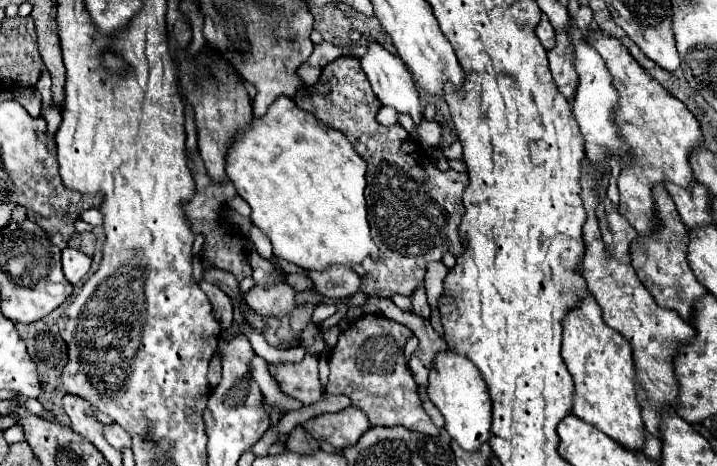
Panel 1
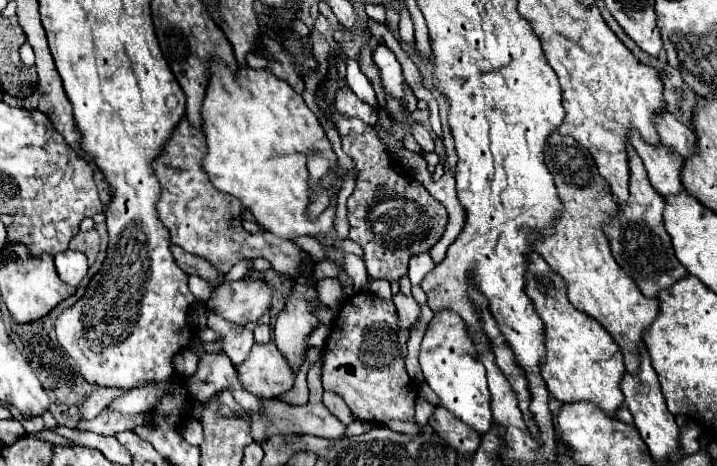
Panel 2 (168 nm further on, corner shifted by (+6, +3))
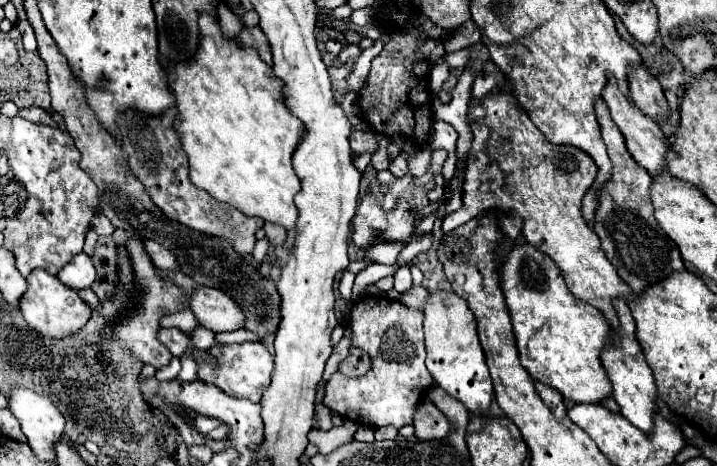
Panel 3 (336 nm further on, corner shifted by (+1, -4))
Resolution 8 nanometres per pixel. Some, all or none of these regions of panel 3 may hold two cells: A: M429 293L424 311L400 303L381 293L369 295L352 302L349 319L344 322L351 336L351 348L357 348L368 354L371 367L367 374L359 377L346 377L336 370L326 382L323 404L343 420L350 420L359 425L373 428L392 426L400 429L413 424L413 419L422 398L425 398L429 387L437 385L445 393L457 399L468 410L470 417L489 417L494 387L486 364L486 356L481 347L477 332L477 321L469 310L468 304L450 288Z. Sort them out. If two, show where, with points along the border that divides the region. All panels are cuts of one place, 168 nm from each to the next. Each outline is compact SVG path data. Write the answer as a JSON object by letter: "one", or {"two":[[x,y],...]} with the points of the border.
{"A":{"two":[[423,311],[424,348],[426,353],[424,363],[428,374],[435,383]]}}

